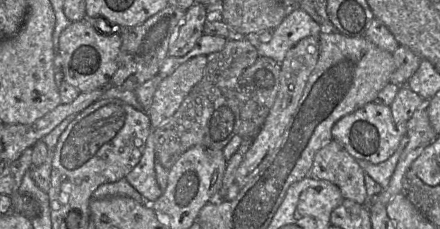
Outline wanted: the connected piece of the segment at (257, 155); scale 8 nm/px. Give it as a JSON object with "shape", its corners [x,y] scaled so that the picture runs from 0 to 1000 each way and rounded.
{"shape":[[[700,157],[675,183],[655,218],[641,275],[636,279],[634,393],[611,498],[573,633],[557,668],[555,690],[534,760],[534,799],[545,821],[555,817],[595,734],[602,694],[616,672],[641,590],[645,585],[661,515],[686,424],[695,362],[714,306],[725,227],[725,166]]]}

